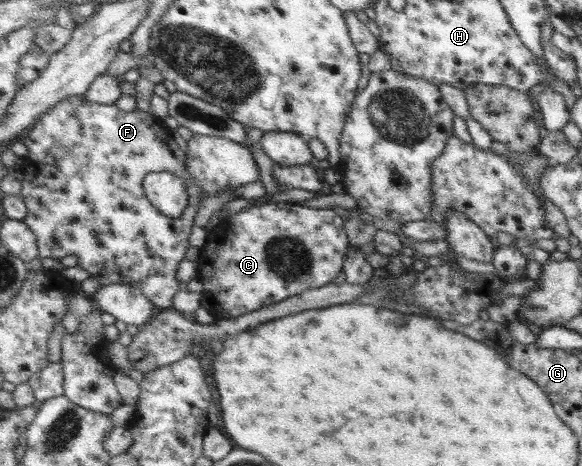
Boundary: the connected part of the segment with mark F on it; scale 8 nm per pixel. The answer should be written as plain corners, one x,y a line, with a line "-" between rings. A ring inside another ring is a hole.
72,96
70,99
58,104
52,111
46,115
42,115
34,127
29,130
29,136
26,136
24,140
21,140
28,148
28,155
23,158
22,166
22,190
21,195
25,199
28,215
23,220
37,236
37,243
39,244
39,256
44,258
61,259
64,256
75,255
77,258
77,264
88,269
90,271
90,278
96,278
99,284
132,284
134,288
142,289
146,297
151,301
154,301
154,305
160,310
166,310
166,308
174,308
174,297
180,291
180,280
178,280
178,267
181,266
182,260
185,259
186,250
190,249
188,244
188,238
192,234
192,220
196,216
196,212
201,202
201,194
204,193
202,186
192,182
189,186
189,193
191,194
191,206
180,218
170,218
165,213
161,213
157,210
156,206
150,203
148,197
146,197
145,188
143,186
146,175
151,172
168,171
173,172
175,175
181,177
190,177
190,172
186,170
186,153
184,150
174,142
172,138
171,130
162,125
160,119
157,119
153,115
146,112
142,112
136,109
134,112
128,112
117,108
115,105
98,104
94,102
82,102
80,96

